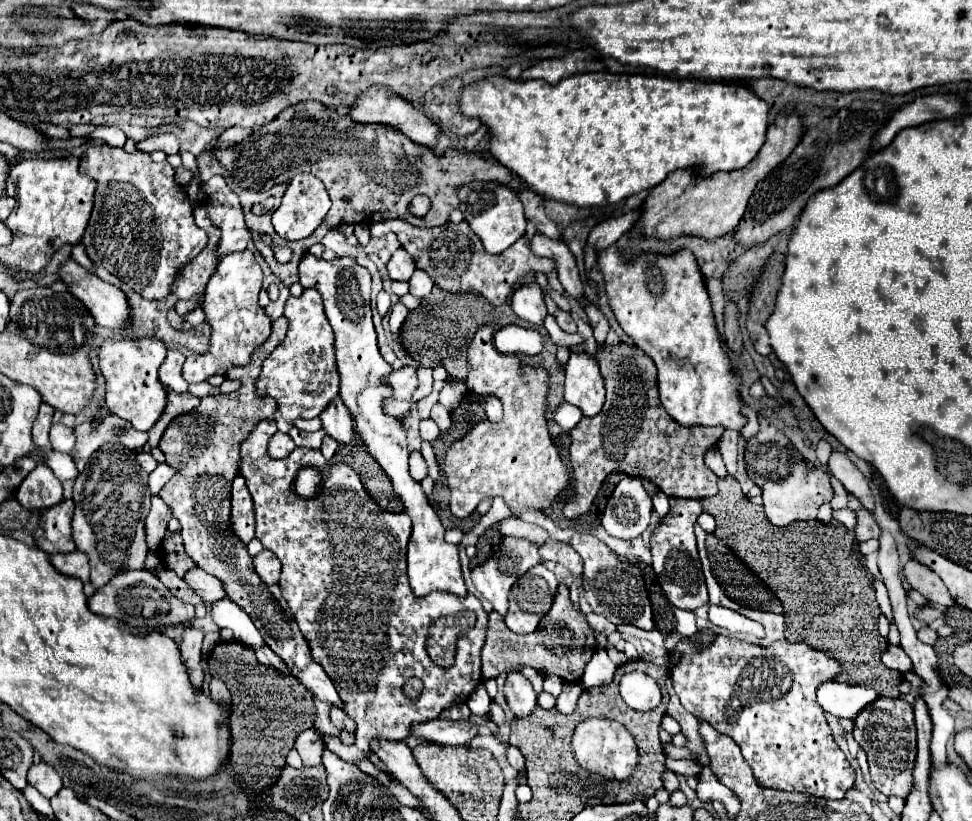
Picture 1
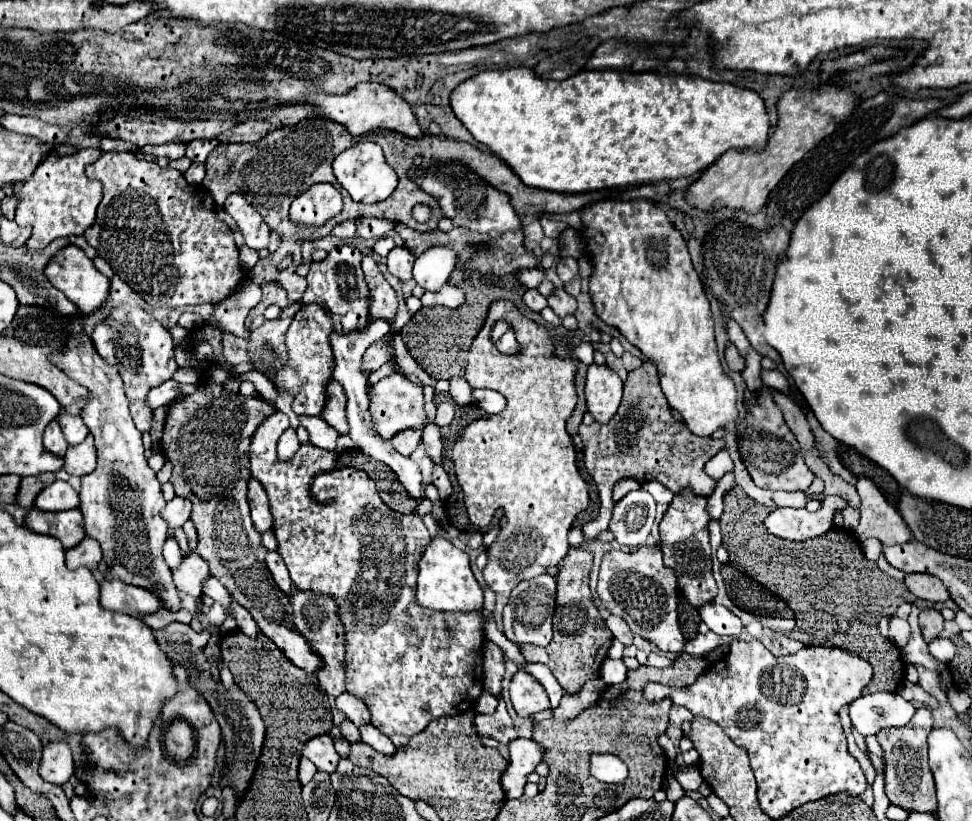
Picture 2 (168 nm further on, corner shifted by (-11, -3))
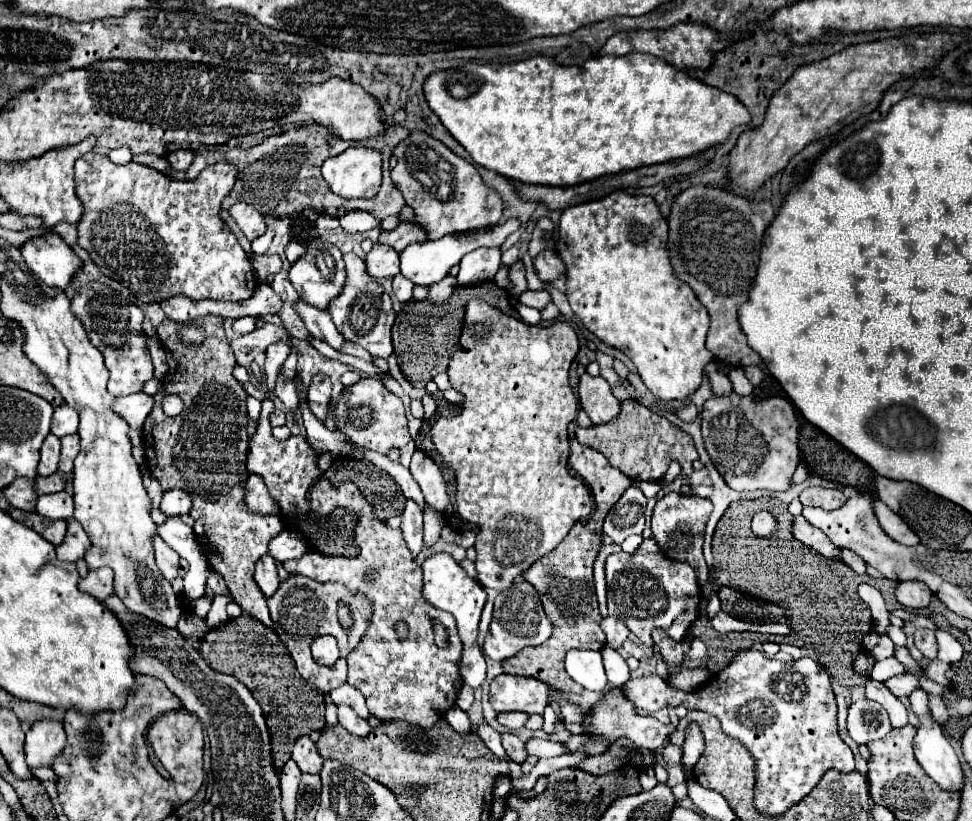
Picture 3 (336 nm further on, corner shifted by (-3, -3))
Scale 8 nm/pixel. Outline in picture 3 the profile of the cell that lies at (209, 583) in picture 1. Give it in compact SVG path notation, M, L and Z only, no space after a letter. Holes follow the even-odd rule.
M153 535L153 549L155 549L155 561L159 571L167 577L167 581L179 577L179 553L171 551L171 547L159 537Z

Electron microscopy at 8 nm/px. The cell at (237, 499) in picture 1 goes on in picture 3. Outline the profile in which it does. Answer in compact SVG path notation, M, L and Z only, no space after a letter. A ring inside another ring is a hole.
M249 475L247 483L245 483L245 491L247 491L249 511L261 513L261 515L277 515L279 513L279 505L271 497L271 493L267 491L267 485L263 483L263 479L259 479L259 475Z

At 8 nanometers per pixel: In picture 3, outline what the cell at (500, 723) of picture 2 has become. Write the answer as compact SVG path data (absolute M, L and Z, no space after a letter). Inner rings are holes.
M503 733L503 747L505 747L505 751L507 751L507 757L509 757L511 761L515 761L517 765L525 763L527 757L529 757L523 741L521 741L519 737L511 735L511 733Z

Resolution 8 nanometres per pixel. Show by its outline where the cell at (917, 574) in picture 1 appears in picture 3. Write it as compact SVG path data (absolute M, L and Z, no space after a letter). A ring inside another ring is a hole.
M903 581L897 585L897 591L895 591L895 597L897 601L903 605L903 607L909 607L909 609L921 609L921 607L927 607L929 601L931 601L931 591L927 585L919 583L919 581Z

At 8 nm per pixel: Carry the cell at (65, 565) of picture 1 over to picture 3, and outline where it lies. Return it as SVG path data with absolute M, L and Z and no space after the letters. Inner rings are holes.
M71 517L67 519L67 533L61 545L57 545L57 557L61 561L77 561L83 559L85 553L91 549L91 541L87 537L87 533L83 531L83 525Z

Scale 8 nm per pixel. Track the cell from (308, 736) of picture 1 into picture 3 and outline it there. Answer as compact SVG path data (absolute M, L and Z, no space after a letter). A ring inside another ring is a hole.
M299 737L293 745L291 753L293 761L299 765L301 773L319 773L323 765L323 757L319 755L315 743L309 737Z

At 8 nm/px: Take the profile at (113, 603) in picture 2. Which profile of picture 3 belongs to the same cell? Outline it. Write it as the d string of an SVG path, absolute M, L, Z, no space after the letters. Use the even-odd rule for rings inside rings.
M99 567L87 573L85 579L79 581L79 589L83 593L93 595L95 599L103 601L113 595L113 571L109 567Z

